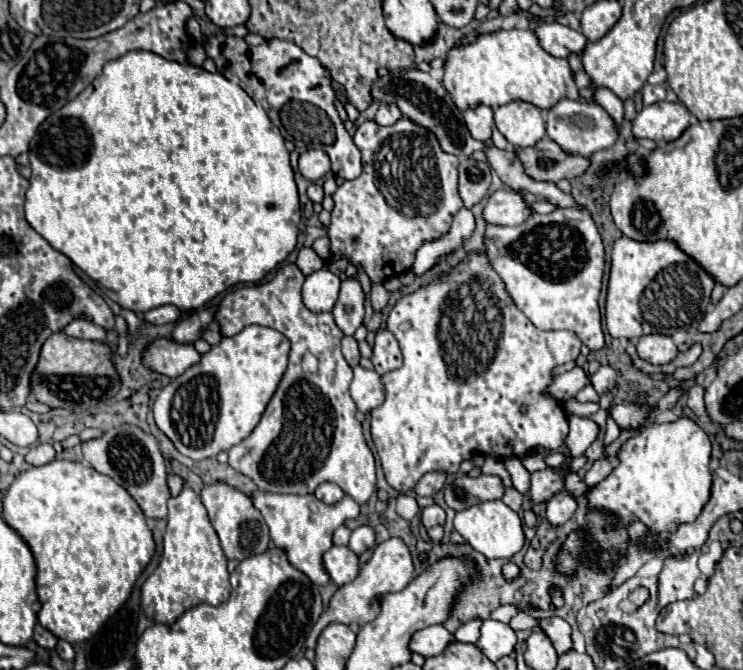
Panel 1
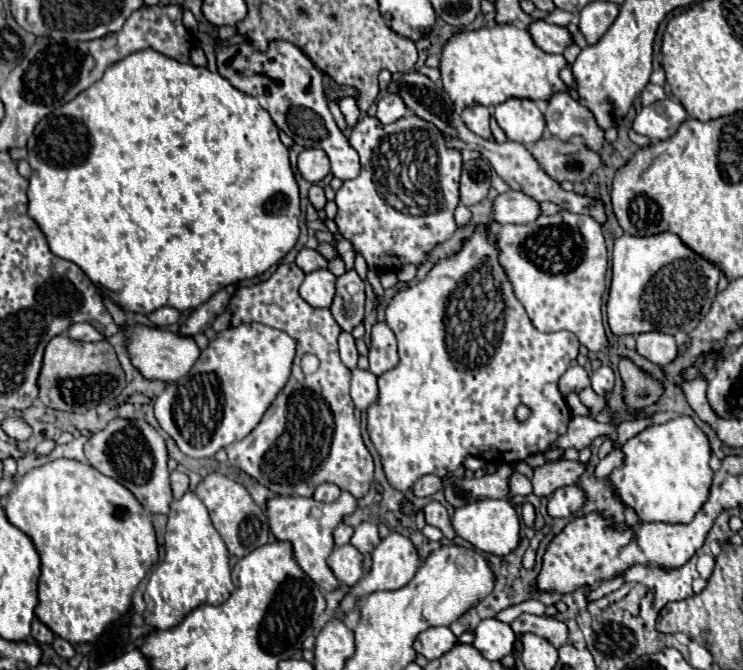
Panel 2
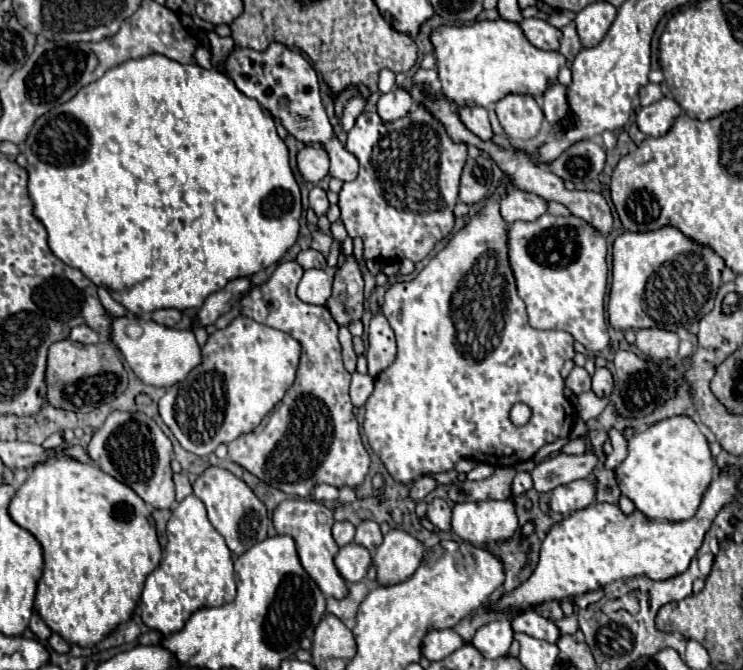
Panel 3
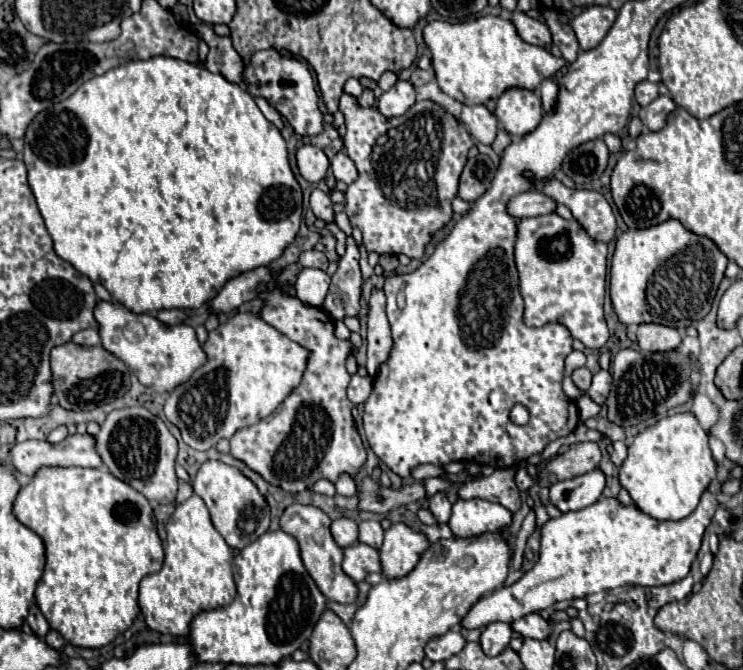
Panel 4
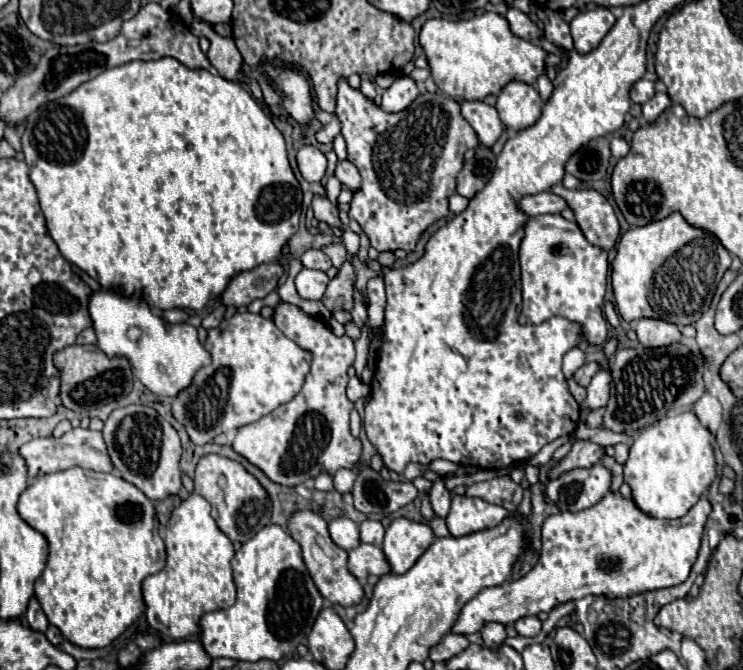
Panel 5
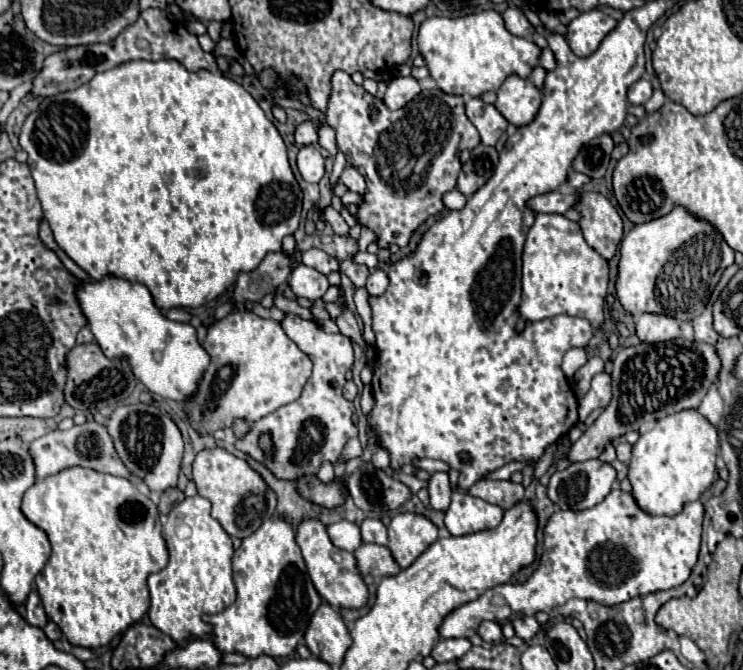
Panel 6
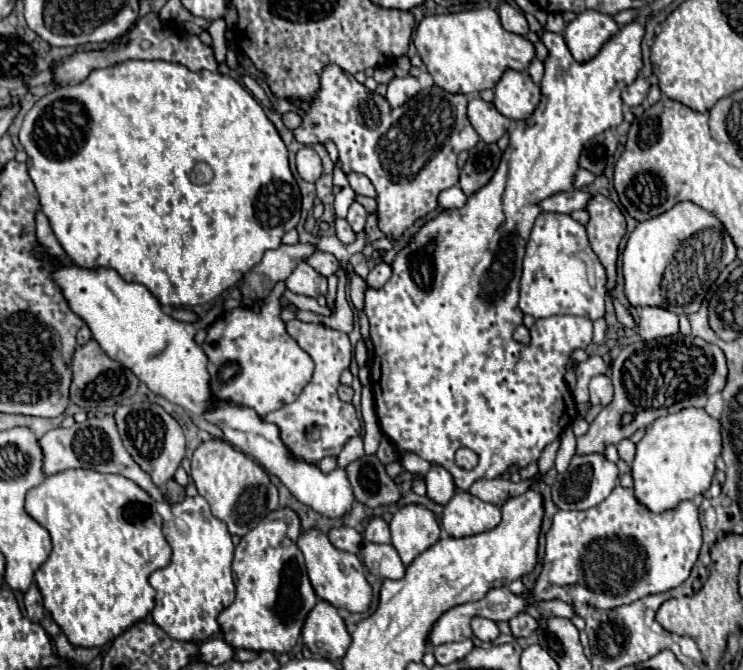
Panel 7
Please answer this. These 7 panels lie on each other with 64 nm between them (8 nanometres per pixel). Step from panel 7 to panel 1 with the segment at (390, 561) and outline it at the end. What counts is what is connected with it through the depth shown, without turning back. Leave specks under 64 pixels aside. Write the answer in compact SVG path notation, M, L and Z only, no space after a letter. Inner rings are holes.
M332 546L324 554L324 566L338 586L352 582L360 572L360 560L348 546Z

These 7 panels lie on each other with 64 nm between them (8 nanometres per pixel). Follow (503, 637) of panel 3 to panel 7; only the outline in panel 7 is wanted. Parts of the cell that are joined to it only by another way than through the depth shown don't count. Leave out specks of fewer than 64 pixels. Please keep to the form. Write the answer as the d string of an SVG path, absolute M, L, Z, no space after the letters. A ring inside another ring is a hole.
M476 616L476 618L472 618L472 634L482 642L494 642L498 638L500 630L498 630L496 622Z

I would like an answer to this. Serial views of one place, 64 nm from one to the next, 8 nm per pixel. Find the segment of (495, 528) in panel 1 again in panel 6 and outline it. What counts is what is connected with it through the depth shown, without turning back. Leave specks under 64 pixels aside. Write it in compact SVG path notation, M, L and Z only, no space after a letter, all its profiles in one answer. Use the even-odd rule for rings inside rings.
M456 490L452 494L452 504L446 510L444 524L452 536L464 536L470 532L496 528L502 522L502 514L504 510L500 506Z

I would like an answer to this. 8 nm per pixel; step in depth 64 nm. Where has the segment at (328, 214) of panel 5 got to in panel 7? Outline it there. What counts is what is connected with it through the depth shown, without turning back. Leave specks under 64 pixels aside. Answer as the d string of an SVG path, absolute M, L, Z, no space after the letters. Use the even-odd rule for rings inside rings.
M336 218L334 228L336 228L336 236L340 238L340 242L344 242L344 244L352 244L352 242L356 240L356 234L354 234L354 230L350 228L350 224L348 224L346 220Z

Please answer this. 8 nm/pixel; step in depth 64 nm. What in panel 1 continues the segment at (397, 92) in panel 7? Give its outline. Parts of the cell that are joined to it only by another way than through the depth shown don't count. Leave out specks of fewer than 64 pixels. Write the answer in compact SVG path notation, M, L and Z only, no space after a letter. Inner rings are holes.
M380 104L374 120L376 120L380 126L390 126L390 124L398 122L400 116L402 116L402 112L400 112L400 108L396 108L396 104Z

